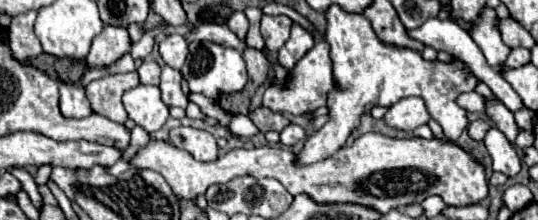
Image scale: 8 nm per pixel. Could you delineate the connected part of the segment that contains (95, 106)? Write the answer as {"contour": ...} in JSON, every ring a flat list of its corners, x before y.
{"contour":[[108,74,100,80,94,80,86,86,86,96,90,100,92,112,110,118,112,122,124,124,128,120,126,110,122,106,122,94,130,88,136,88,138,74]]}

